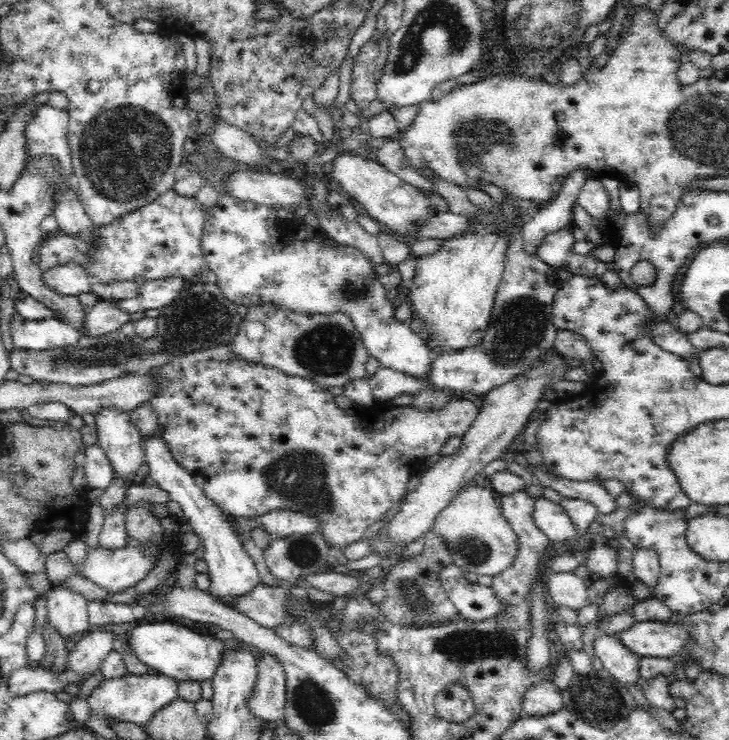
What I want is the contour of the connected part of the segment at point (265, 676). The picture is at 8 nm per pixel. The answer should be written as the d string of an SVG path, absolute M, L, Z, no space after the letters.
M263 654L257 667L257 682L245 706L262 722L281 720L285 713L287 694L284 669L270 654Z

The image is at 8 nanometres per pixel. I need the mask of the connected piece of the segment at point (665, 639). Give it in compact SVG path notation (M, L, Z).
M660 621L637 622L634 626L614 632L620 645L639 657L674 656L684 645L686 629L668 626Z

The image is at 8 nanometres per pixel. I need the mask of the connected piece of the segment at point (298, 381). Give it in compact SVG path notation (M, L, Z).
M220 345L205 351L191 352L190 355L184 355L180 359L172 359L163 367L150 370L161 376L165 384L159 395L150 400L150 405L154 406L156 415L158 415L157 424L162 429L162 439L170 447L173 459L178 462L194 478L196 485L204 491L204 494L214 502L214 504L223 512L231 516L246 516L246 518L261 517L263 514L275 509L286 509L308 515L316 519L316 527L320 529L321 536L327 544L334 549L342 551L346 546L363 540L362 536L368 526L376 524L394 506L398 506L402 496L406 494L406 484L410 480L410 472L414 470L414 462L418 458L425 458L426 454L437 454L445 446L451 437L464 437L464 434L470 429L473 421L476 420L479 407L471 400L455 398L440 409L414 409L414 406L395 406L388 405L388 410L378 409L382 412L382 426L378 422L372 422L372 416L364 416L364 420L358 416L348 416L342 412L334 403L334 395L330 394L328 389L313 383L312 379L305 379L299 376L285 375L284 373L272 368L262 367L254 363L236 362L231 359L228 352L228 345Z

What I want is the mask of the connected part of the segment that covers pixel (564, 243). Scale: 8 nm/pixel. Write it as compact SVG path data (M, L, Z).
M565 229L551 232L538 245L537 257L552 267L564 267L572 254L575 242L572 233Z

